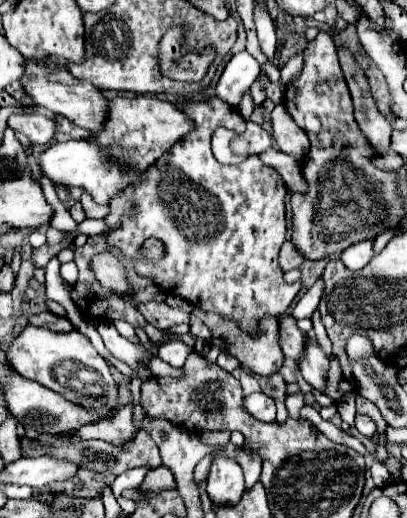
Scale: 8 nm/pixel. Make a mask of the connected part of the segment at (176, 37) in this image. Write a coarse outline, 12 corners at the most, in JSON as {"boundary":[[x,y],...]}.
{"boundary":[[183,31],[159,43],[159,69],[177,81],[201,81],[213,51],[181,53]]}

